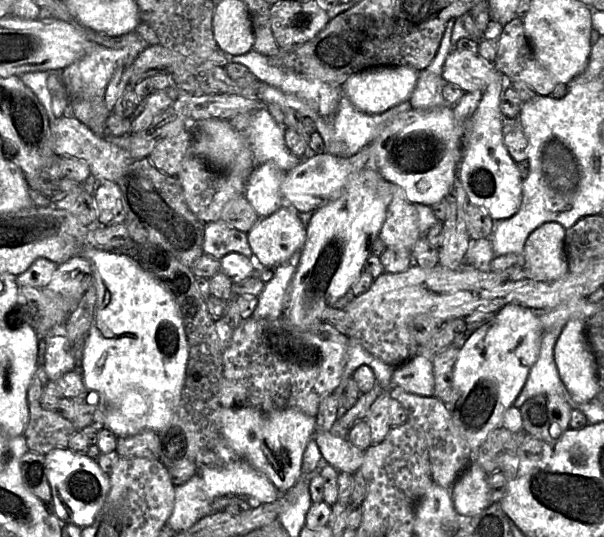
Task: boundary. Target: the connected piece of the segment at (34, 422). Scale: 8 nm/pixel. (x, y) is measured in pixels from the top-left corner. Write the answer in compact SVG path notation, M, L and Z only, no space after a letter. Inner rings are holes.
M44 364L37 365L28 387L29 421L23 432L28 449L43 455L53 449L67 448L69 439L76 431L76 428L69 419L42 407L41 395L48 381Z

